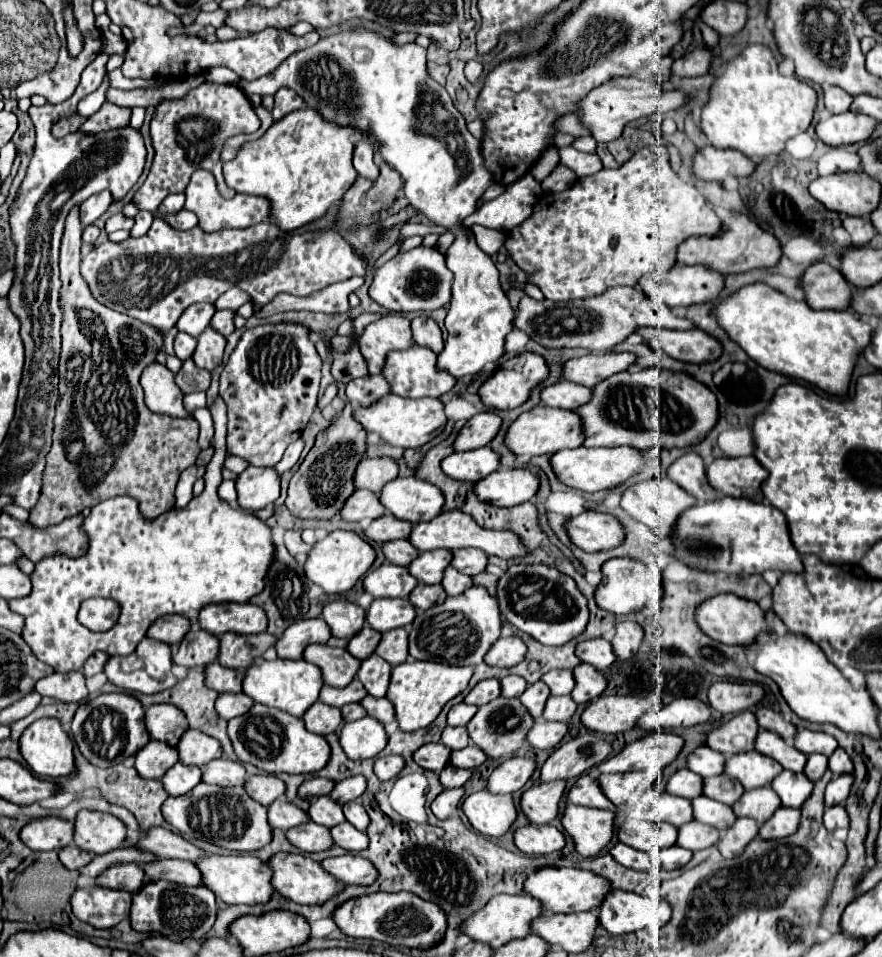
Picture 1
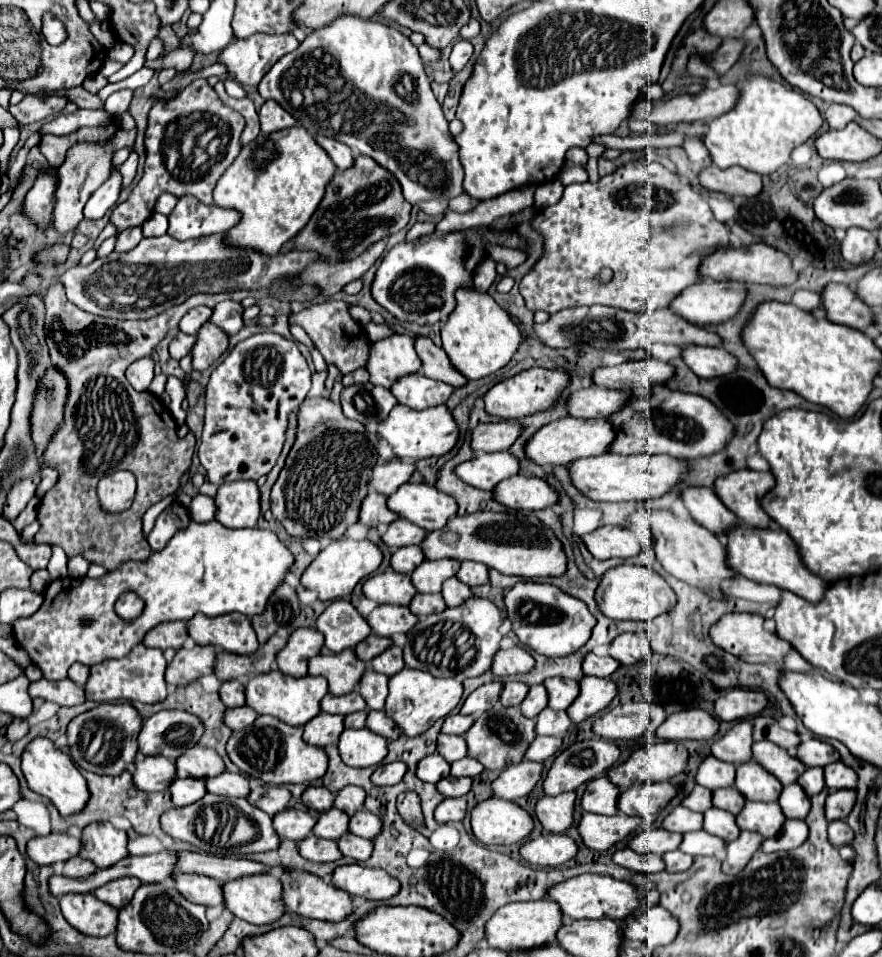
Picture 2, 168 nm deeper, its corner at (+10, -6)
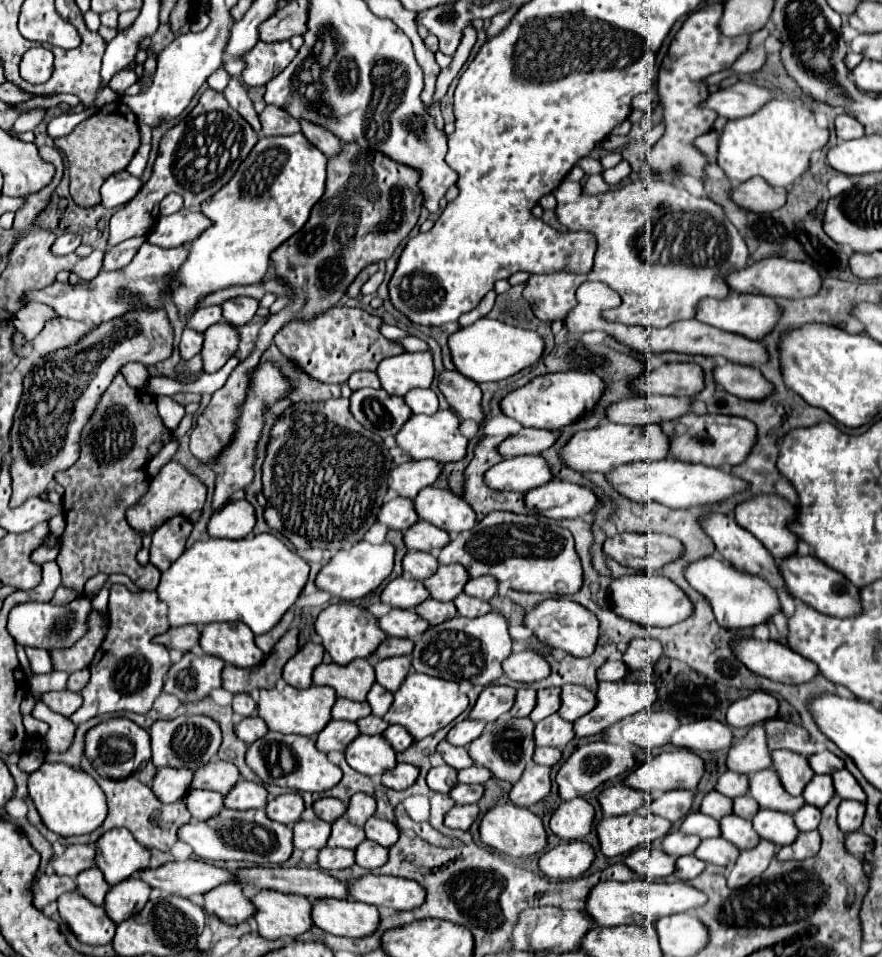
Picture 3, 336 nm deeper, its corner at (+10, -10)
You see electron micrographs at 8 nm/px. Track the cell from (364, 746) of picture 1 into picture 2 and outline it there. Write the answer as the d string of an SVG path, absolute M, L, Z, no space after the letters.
M347 728L339 738L339 754L347 766L369 768L383 762L387 756L387 740L369 728Z

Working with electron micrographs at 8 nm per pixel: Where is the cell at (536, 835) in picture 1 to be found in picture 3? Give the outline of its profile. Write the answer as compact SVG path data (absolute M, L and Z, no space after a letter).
M561 842L539 858L539 868L551 880L579 878L591 866L595 854L587 842Z

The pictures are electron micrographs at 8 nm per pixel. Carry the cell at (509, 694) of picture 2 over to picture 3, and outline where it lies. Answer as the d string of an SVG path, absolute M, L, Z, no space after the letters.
M521 688L517 690L517 696L515 696L515 704L511 708L511 716L515 718L521 718L521 716L529 716L529 712L533 710L535 706L535 690L533 688Z

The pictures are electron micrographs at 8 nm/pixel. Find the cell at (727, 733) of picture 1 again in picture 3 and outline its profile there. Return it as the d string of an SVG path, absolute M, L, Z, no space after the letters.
M763 724L751 726L745 738L741 738L737 744L733 744L727 752L727 768L735 770L739 774L751 774L759 772L763 768L769 768L769 748L763 732Z

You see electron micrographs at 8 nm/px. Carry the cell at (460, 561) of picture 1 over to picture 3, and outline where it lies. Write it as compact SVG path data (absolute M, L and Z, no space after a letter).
M493 576L469 578L469 582L465 584L465 594L481 600L489 600L493 594L497 594L497 580L493 580Z

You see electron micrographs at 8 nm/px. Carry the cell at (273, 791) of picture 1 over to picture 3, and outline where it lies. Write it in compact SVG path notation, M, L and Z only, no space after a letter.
M285 792L275 798L271 798L265 806L265 812L271 820L281 824L295 824L301 818L303 812L303 798L297 792Z

